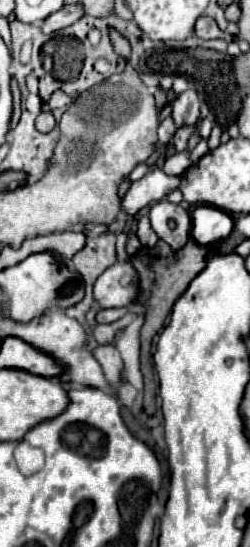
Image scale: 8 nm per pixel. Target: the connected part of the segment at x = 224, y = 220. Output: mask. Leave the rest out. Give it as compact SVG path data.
M201 204L195 206L193 212L193 238L199 244L217 244L227 238L233 230L233 218L219 208Z

